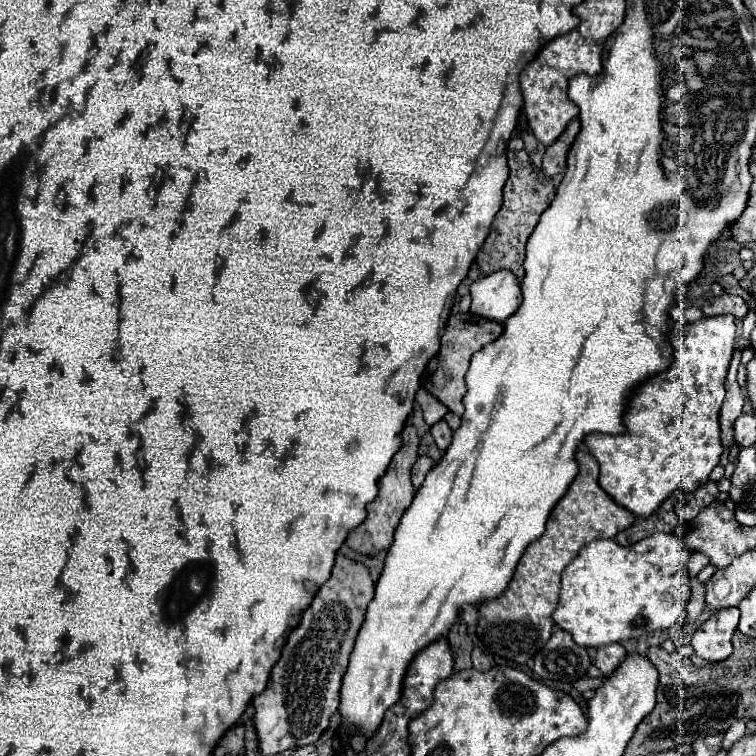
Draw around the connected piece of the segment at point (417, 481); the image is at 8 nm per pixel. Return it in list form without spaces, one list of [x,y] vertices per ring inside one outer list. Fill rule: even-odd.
[[[420,457],[412,469],[412,485],[416,489],[420,489],[420,485],[424,483],[424,477],[430,473],[430,469],[434,467],[436,463],[430,459],[430,457]]]

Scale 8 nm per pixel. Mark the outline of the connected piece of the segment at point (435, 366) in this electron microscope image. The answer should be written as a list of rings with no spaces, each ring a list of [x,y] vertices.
[[[456,313],[450,317],[446,331],[440,339],[440,353],[430,359],[430,363],[426,365],[426,371],[422,373],[422,387],[432,393],[436,399],[440,399],[440,403],[444,403],[448,407],[448,411],[456,413],[458,417],[462,417],[464,413],[464,405],[462,405],[462,397],[466,393],[466,383],[464,383],[464,375],[468,371],[468,363],[470,357],[480,351],[484,345],[492,343],[500,333],[504,331],[504,327],[500,323],[494,323],[490,319],[472,315],[472,313]]]

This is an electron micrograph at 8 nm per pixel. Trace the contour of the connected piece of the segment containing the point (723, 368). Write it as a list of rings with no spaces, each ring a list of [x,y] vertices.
[[[734,315],[702,317],[694,323],[674,323],[670,333],[670,343],[674,349],[674,363],[670,369],[656,373],[642,381],[628,397],[628,407],[622,415],[624,433],[602,435],[590,433],[584,445],[596,457],[600,465],[598,483],[604,491],[616,499],[618,505],[632,511],[638,517],[648,517],[656,511],[660,501],[670,497],[674,491],[694,491],[708,481],[710,471],[720,463],[720,423],[718,413],[724,399],[724,379],[734,353],[736,341],[736,319]]]

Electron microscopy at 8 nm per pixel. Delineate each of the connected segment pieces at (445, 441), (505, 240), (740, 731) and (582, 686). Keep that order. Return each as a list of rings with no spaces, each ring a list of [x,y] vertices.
[[[442,419],[442,421],[438,421],[436,425],[432,425],[432,427],[430,427],[430,433],[432,433],[432,437],[434,437],[436,447],[444,453],[444,451],[450,447],[450,441],[452,441],[452,431],[450,431],[450,427],[446,425],[446,421]]]
[[[524,149],[508,151],[508,167],[510,167],[510,177],[504,185],[504,203],[492,223],[490,235],[486,237],[484,245],[478,251],[476,263],[484,275],[490,275],[500,269],[508,269],[516,275],[518,281],[522,281],[522,277],[524,277],[522,263],[524,263],[524,253],[526,253],[526,241],[532,235],[540,215],[552,203],[556,191],[554,191],[552,179],[546,177],[542,173],[542,169],[538,169],[532,163],[530,155]]]
[[[734,723],[726,733],[724,733],[724,739],[722,739],[722,749],[732,749],[732,745],[744,737],[744,729],[746,725],[744,723]]]
[[[585,675],[576,681],[573,686],[577,691],[583,693],[587,690],[597,689],[604,683],[604,679],[606,679],[606,677],[603,677],[602,681],[600,681],[598,678],[591,678]]]

